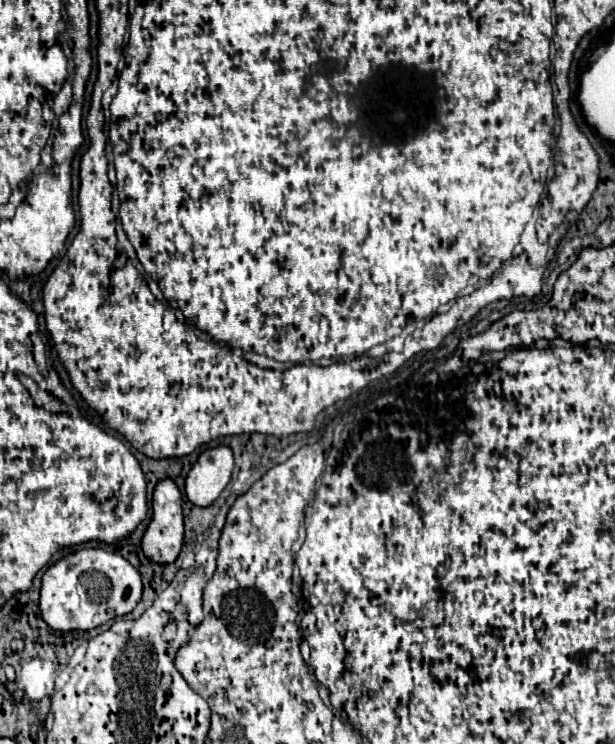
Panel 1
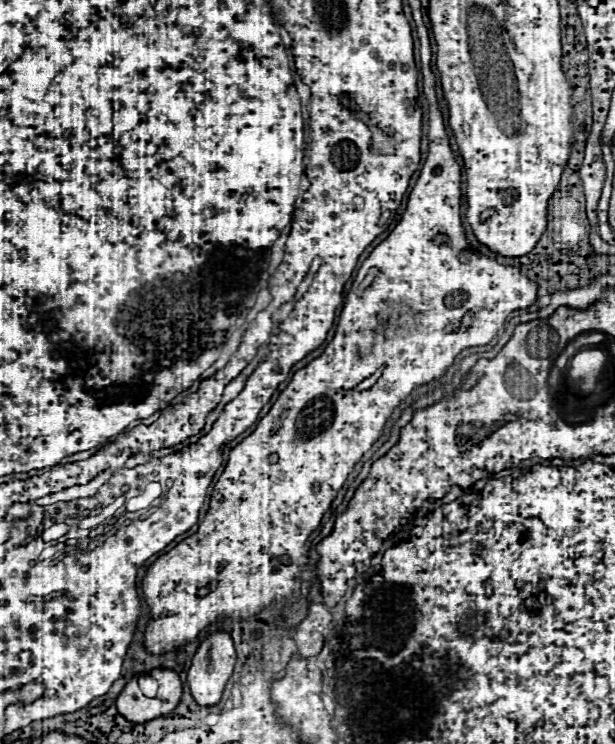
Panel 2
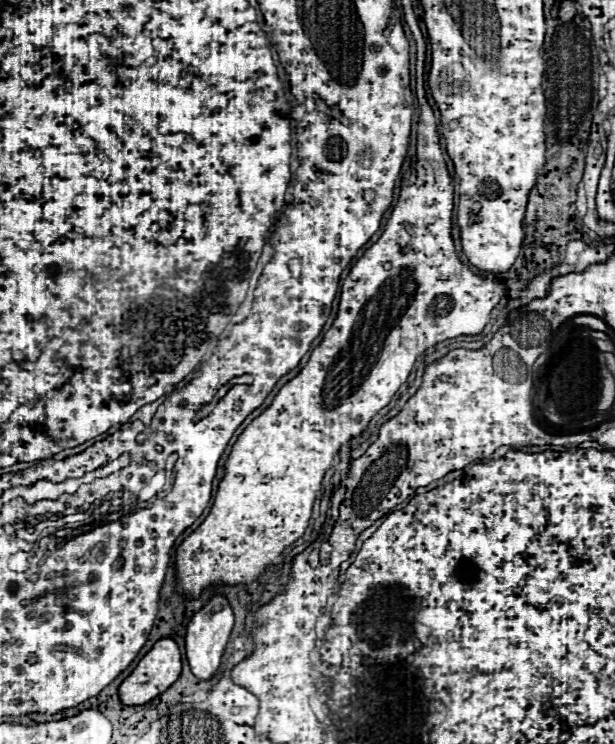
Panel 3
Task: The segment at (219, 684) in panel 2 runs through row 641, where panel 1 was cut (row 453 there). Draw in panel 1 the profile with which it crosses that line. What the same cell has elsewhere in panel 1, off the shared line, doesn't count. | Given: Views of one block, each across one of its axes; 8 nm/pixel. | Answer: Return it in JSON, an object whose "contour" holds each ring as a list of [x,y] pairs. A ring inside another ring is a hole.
{"contour":[[[218,446],[200,454],[198,462],[186,476],[186,496],[194,506],[210,506],[230,482],[234,468],[232,450]]]}

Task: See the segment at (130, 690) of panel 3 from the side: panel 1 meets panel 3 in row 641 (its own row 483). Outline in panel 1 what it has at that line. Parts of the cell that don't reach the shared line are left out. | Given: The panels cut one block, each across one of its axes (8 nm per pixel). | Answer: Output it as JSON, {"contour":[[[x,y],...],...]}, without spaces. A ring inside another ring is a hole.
{"contour":[[[170,478],[156,484],[152,498],[152,512],[154,512],[152,522],[148,524],[146,534],[142,538],[142,552],[148,560],[156,564],[174,564],[184,544],[184,520],[182,520],[182,496]]]}

